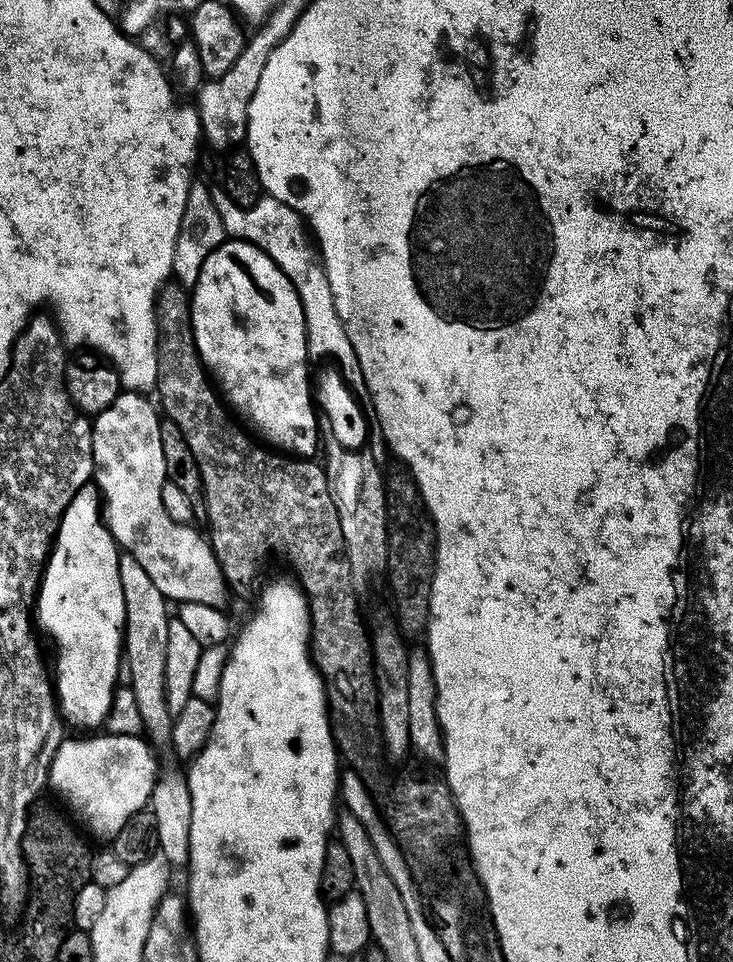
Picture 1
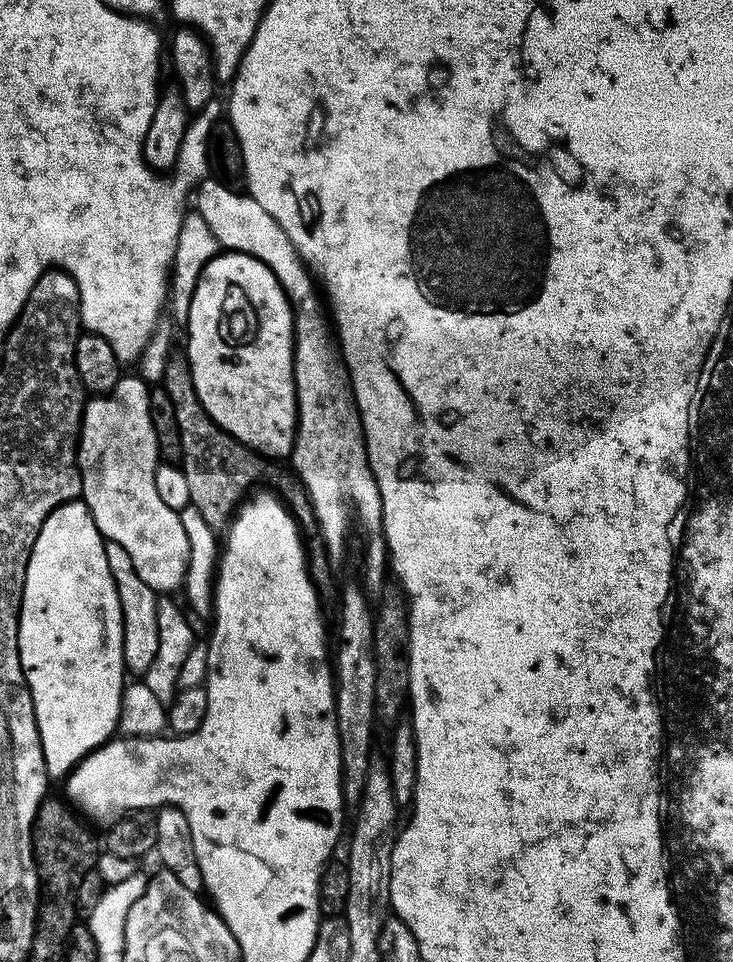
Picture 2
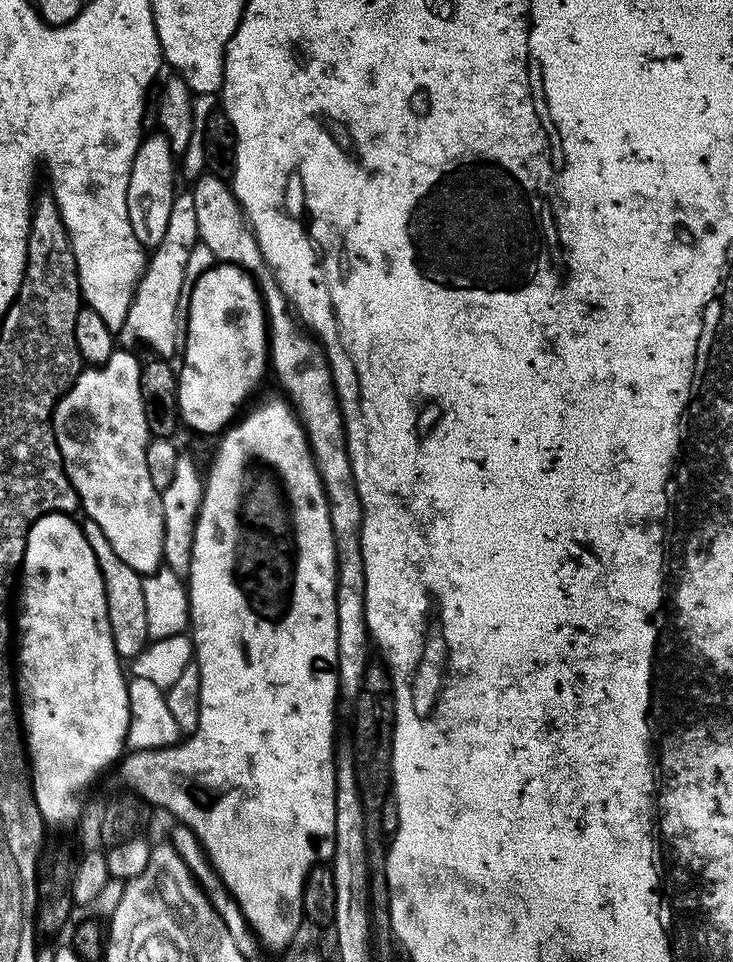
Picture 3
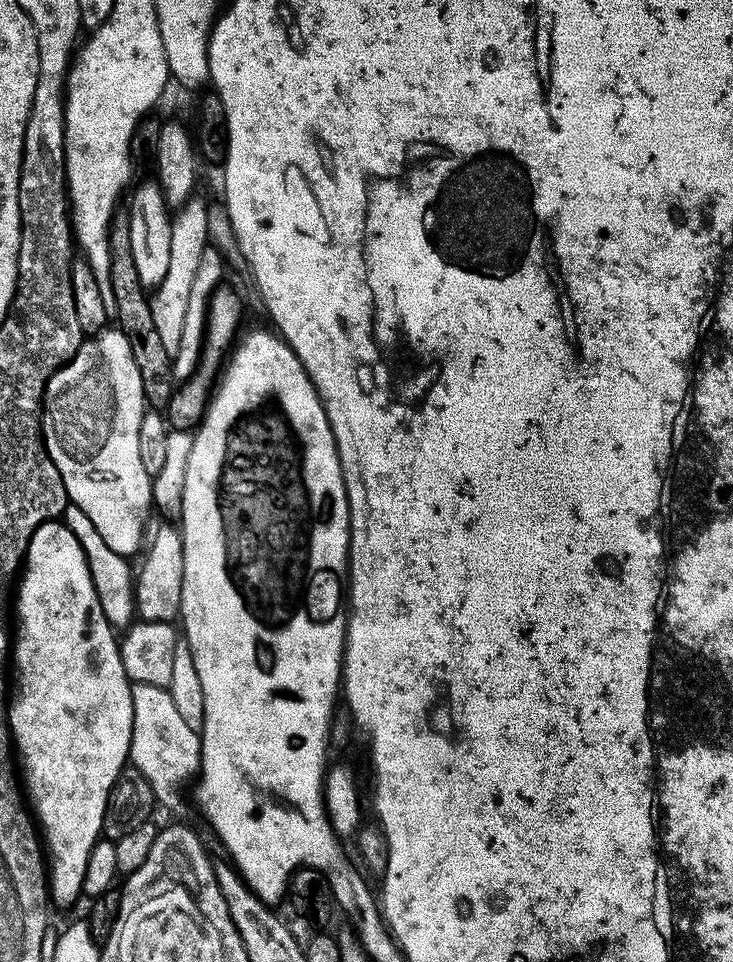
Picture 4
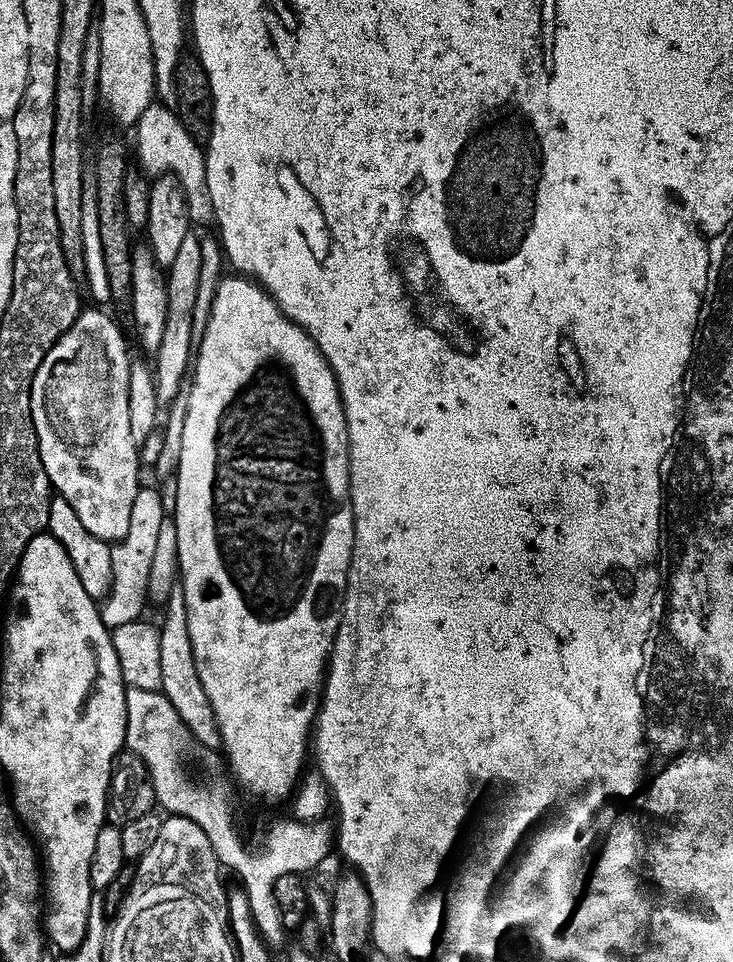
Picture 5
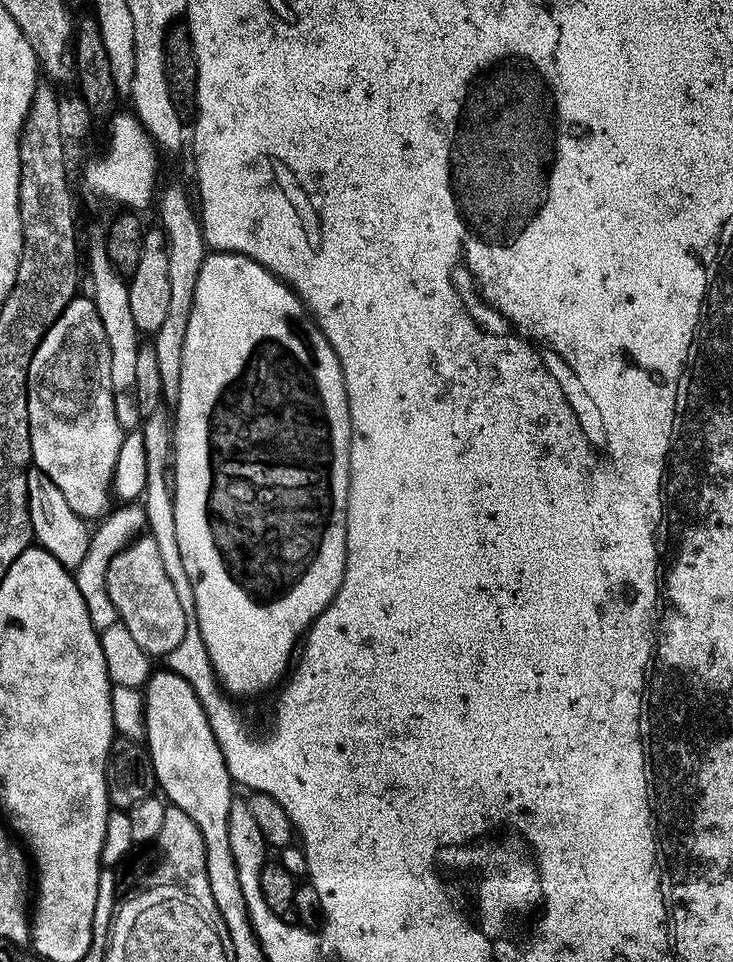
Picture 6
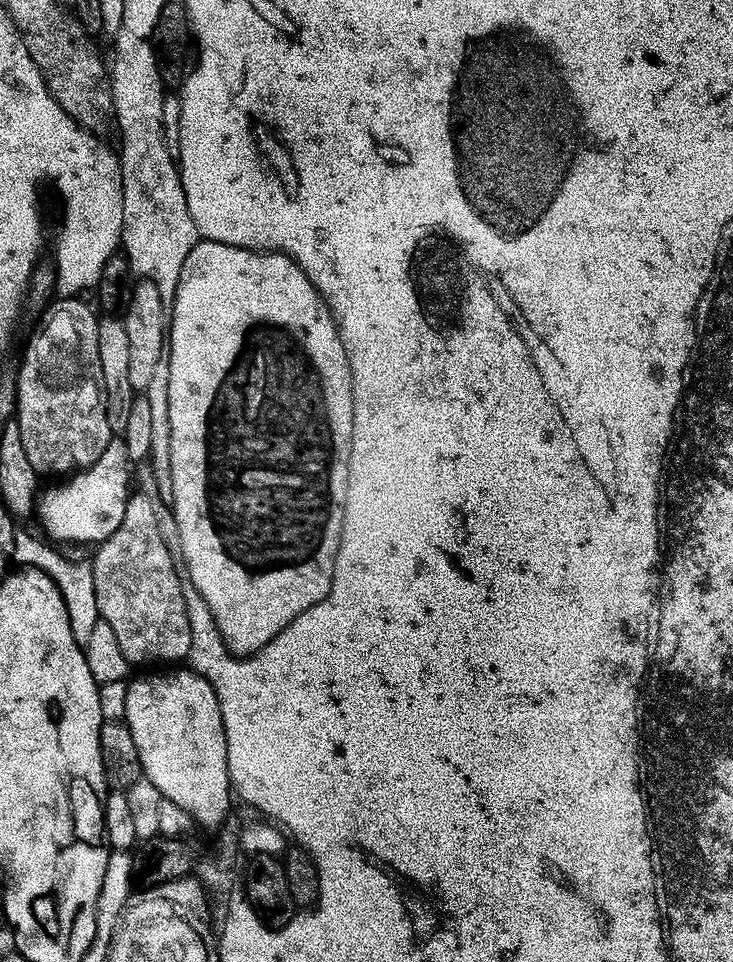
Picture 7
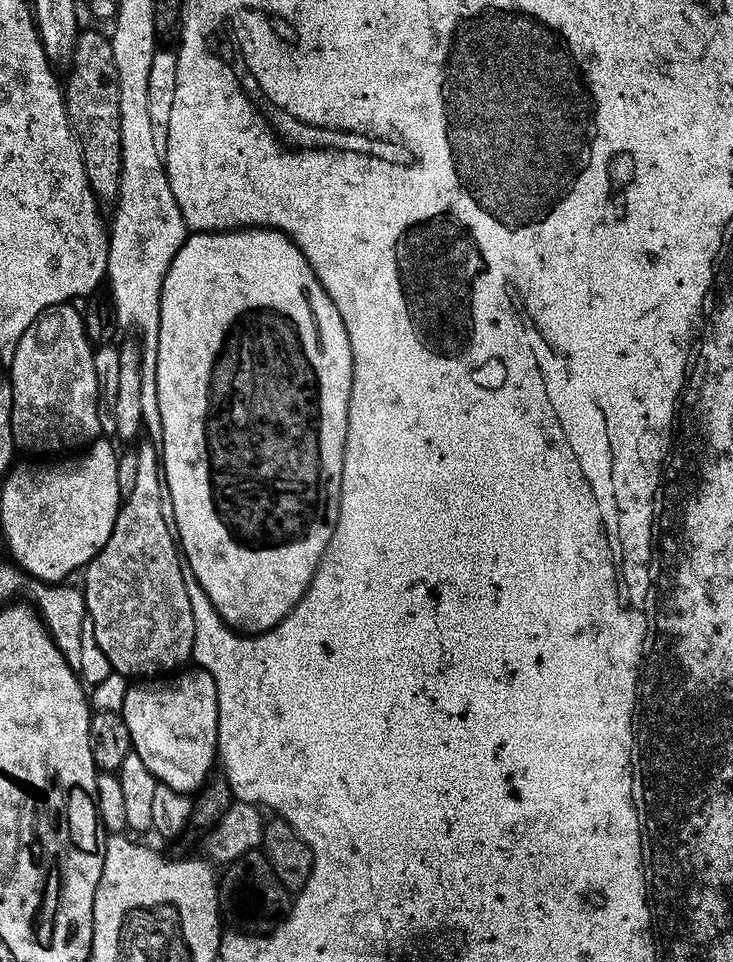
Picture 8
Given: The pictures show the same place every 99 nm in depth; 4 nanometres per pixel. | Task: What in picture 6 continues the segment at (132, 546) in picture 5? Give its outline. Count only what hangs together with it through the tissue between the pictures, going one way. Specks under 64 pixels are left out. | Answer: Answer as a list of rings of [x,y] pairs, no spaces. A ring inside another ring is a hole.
[[[128,502],[119,506],[120,508],[116,510],[114,508],[99,521],[101,524],[97,529],[93,529],[89,537],[86,556],[74,570],[78,590],[86,602],[86,610],[90,614],[92,624],[98,630],[109,628],[118,620],[116,607],[110,602],[108,591],[105,589],[106,570],[109,569],[113,555],[131,543],[131,540],[143,531],[147,523],[144,509],[139,503]]]

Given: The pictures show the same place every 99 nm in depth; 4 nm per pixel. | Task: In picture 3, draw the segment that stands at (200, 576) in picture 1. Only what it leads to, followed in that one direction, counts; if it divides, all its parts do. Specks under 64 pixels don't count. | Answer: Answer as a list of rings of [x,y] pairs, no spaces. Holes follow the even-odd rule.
[[[120,350],[113,351],[105,364],[85,367],[67,392],[56,401],[56,409],[52,411],[52,429],[82,512],[84,508],[83,515],[102,526],[102,534],[110,538],[114,554],[118,554],[126,566],[141,574],[152,574],[159,569],[156,568],[159,564],[165,563],[164,522],[161,493],[154,488],[147,469],[150,433],[140,389],[141,367],[141,361],[136,361],[134,353]]]

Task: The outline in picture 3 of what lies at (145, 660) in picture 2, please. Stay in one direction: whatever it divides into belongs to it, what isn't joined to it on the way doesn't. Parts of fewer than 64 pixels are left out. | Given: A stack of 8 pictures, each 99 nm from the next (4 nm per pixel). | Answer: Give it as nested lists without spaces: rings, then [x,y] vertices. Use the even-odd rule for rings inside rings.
[[[85,519],[82,527],[86,534],[86,542],[90,542],[90,550],[94,550],[98,558],[98,566],[106,590],[106,610],[110,618],[110,630],[116,651],[121,654],[143,652],[150,644],[146,626],[146,598],[142,594],[144,576],[135,572],[130,566],[126,566],[126,562],[122,562],[122,558],[114,554],[114,546],[110,546],[110,538],[102,534],[102,526],[98,526],[98,522]]]

